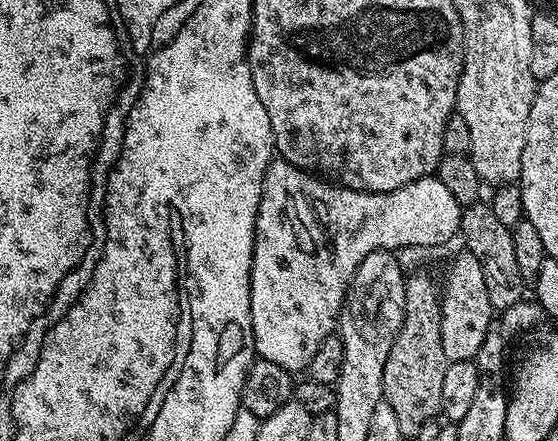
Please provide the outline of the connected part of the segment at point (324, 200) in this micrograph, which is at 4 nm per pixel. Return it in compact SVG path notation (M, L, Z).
M275 158L270 161L268 170L266 171L266 177L262 183L262 197L260 198L260 206L258 207L258 213L256 214L256 230L254 231L254 253L252 254L252 274L250 275L250 309L252 310L252 334L254 335L254 351L259 357L268 362L276 362L276 366L280 366L285 372L291 374L297 374L297 372L305 373L310 367L313 355L316 354L316 350L320 346L320 342L324 338L328 338L335 331L338 318L342 314L342 303L346 301L346 291L350 288L352 278L356 274L356 270L360 266L360 262L364 262L364 258L368 258L368 254L373 252L389 252L391 250L399 250L398 248L434 248L437 244L446 244L453 236L459 235L462 227L462 209L463 205L456 202L456 198L452 198L452 194L448 189L444 187L444 182L438 180L437 175L425 176L422 180L413 180L408 182L408 186L403 188L397 188L391 192L358 192L354 188L344 188L333 182L327 182L325 179L319 178L317 175L309 174L303 171L302 168L292 166L287 160L281 158Z

